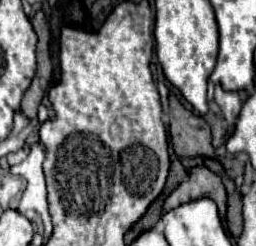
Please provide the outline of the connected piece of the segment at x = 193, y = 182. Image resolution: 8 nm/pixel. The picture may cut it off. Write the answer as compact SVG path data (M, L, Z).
M194 167L190 171L190 177L182 181L164 201L164 211L170 211L178 207L180 203L186 203L190 199L198 197L210 197L216 201L220 209L220 217L224 219L226 215L226 191L216 173L212 173L208 167Z

